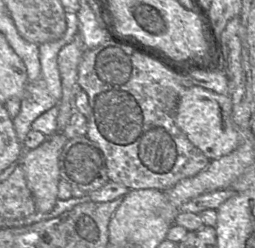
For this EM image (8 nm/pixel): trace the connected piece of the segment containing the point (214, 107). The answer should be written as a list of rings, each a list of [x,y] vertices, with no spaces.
[[[187,86],[179,98],[176,123],[189,141],[207,158],[214,160],[232,152],[238,145],[238,131],[232,120],[232,99],[200,86]]]

